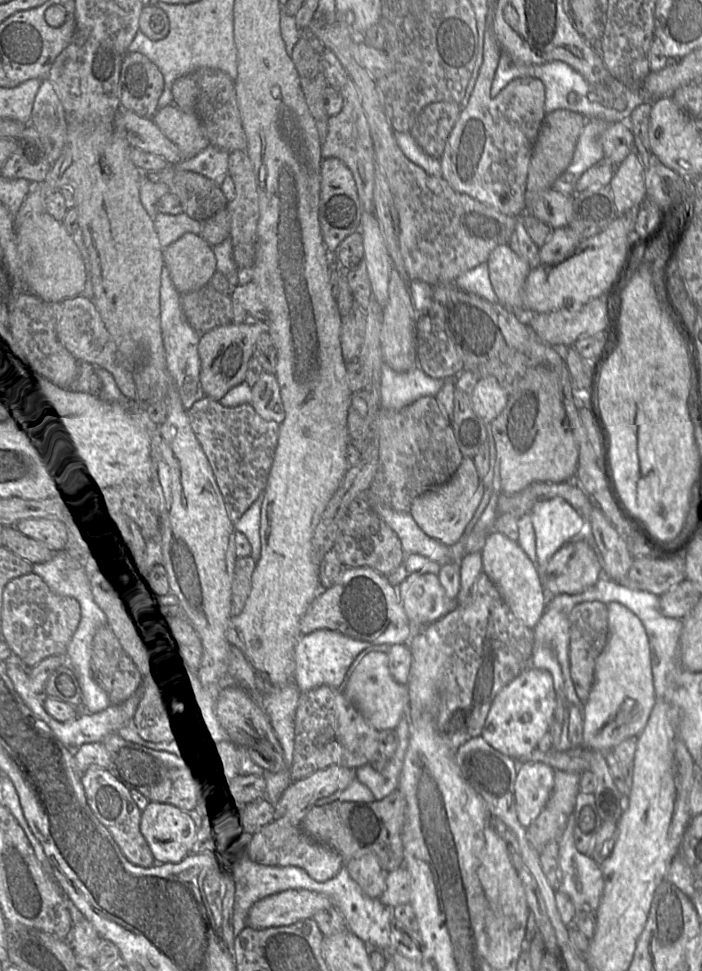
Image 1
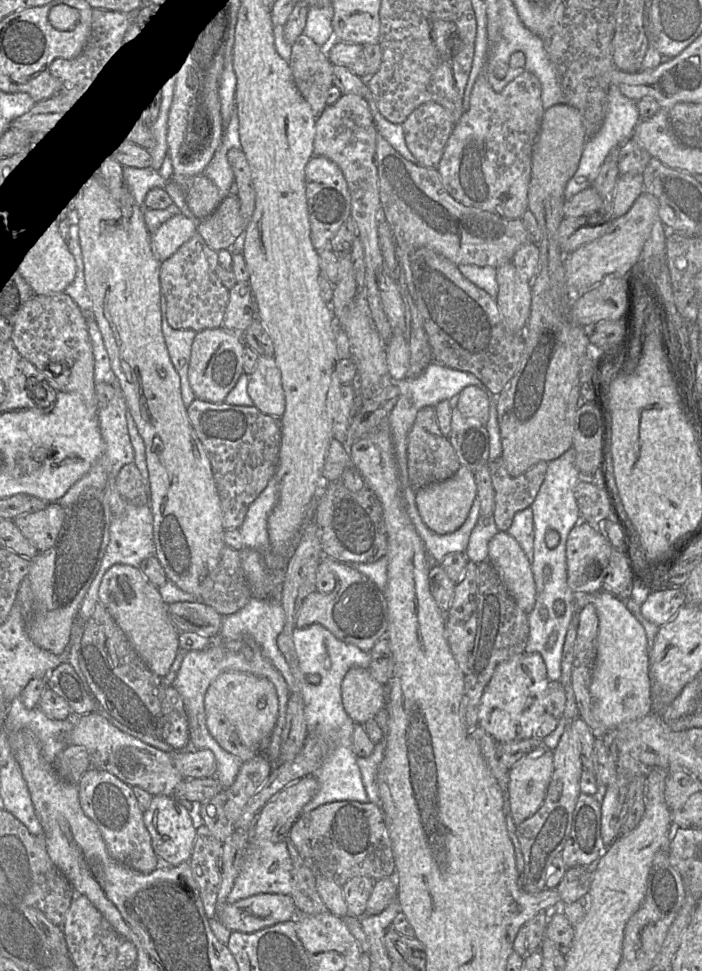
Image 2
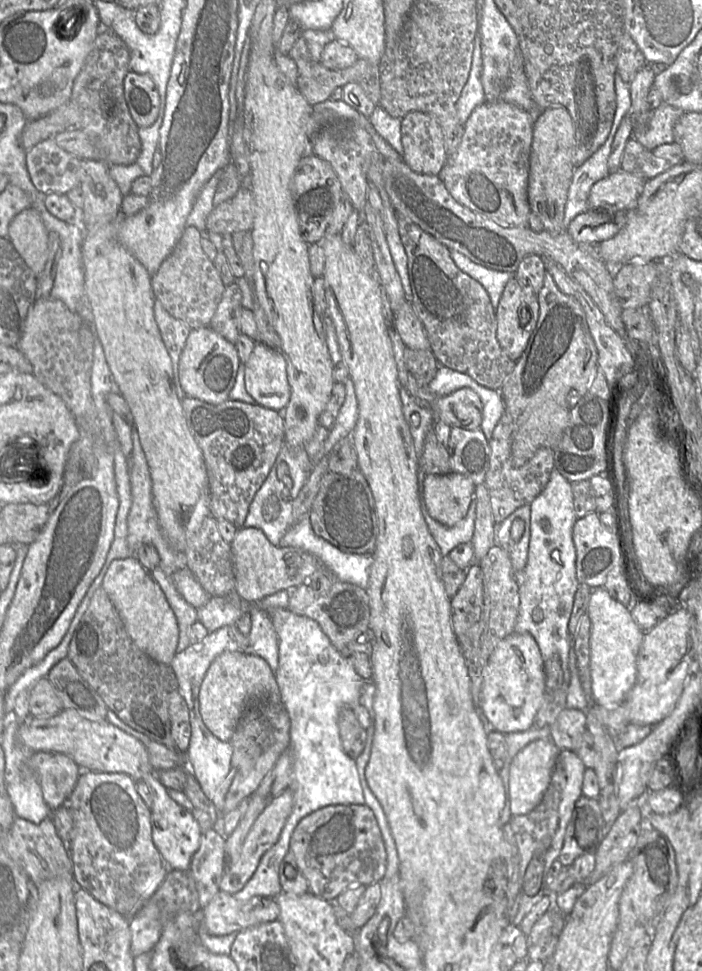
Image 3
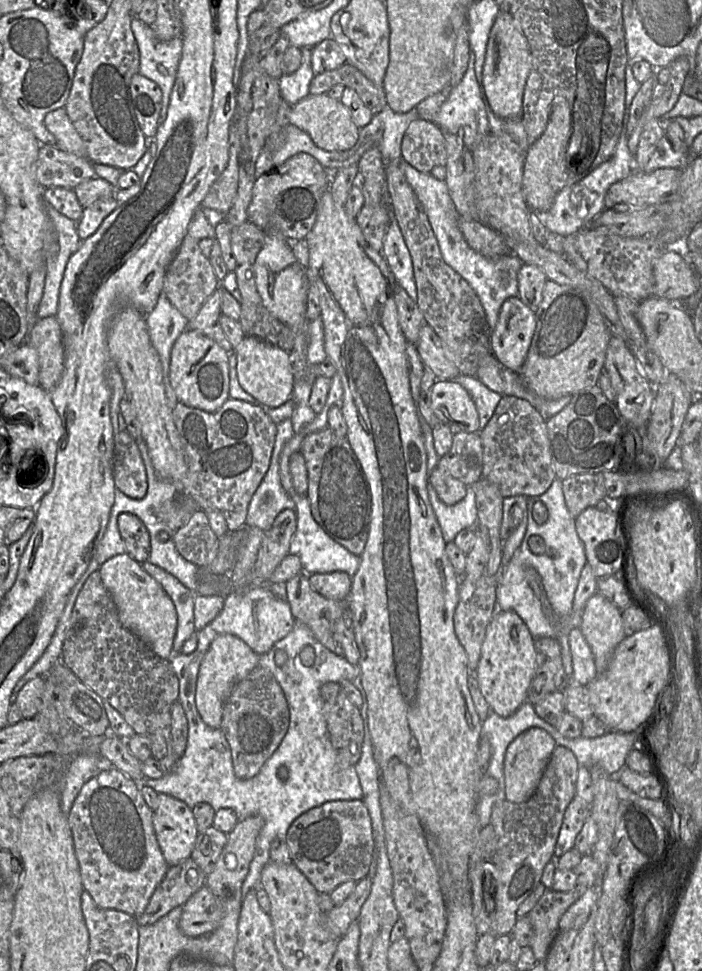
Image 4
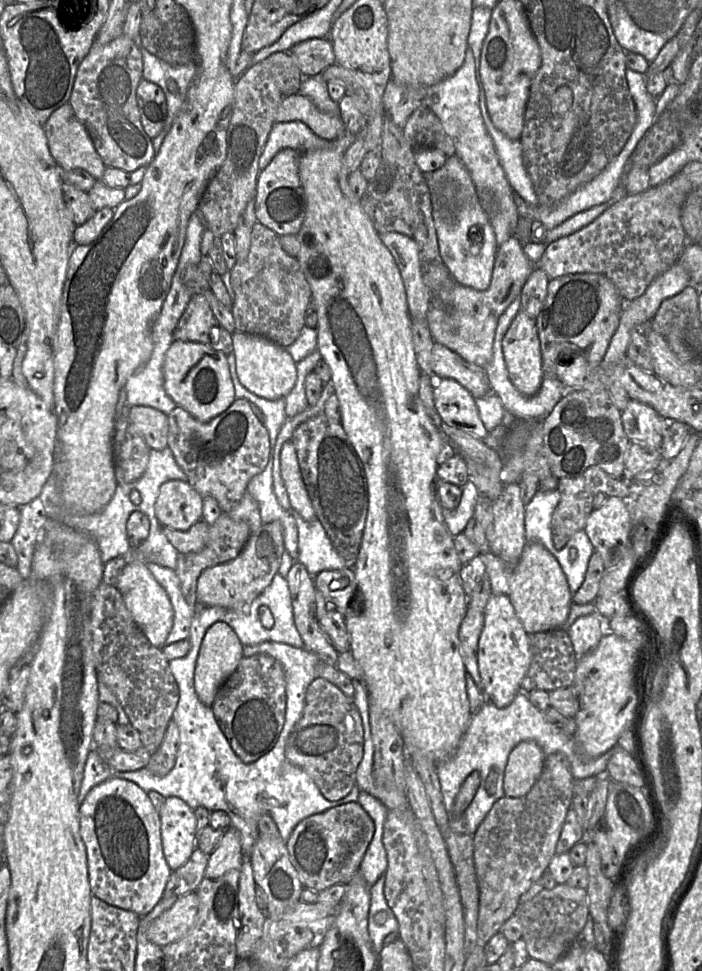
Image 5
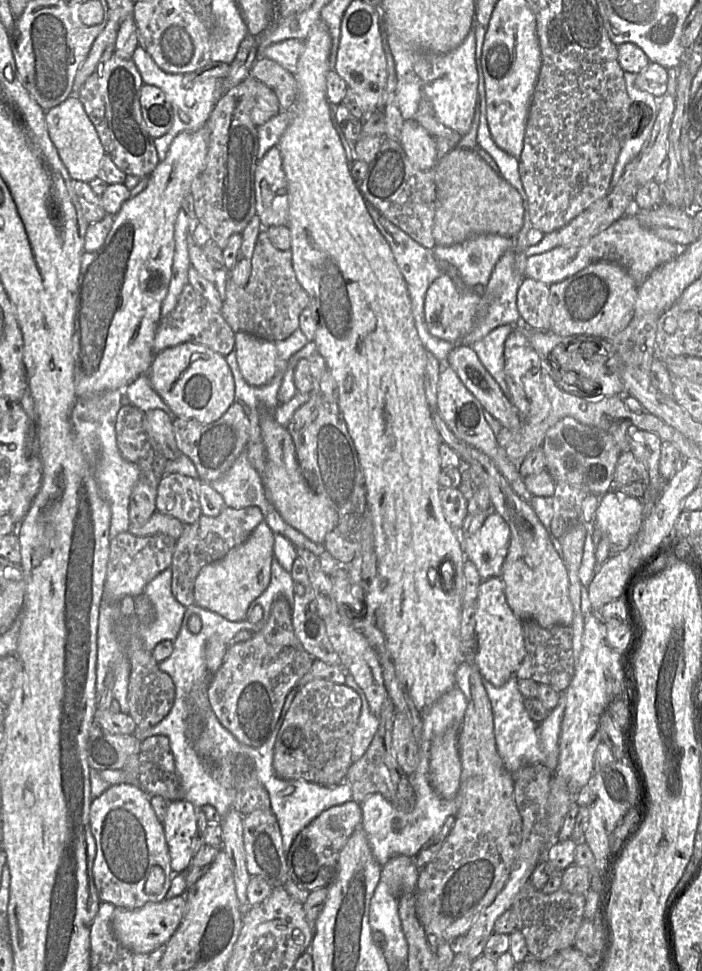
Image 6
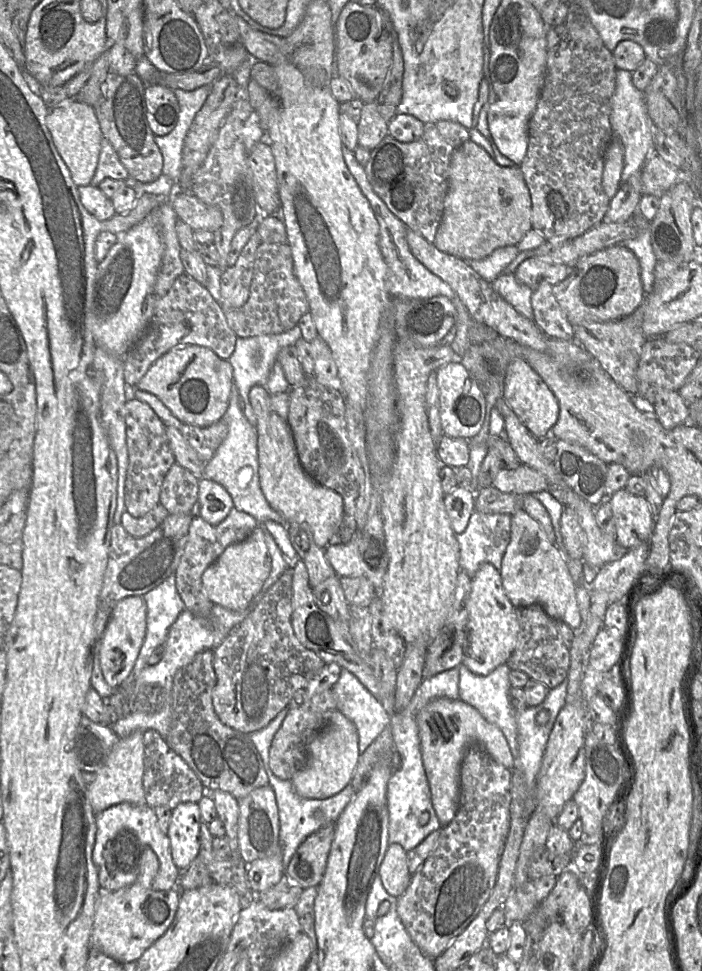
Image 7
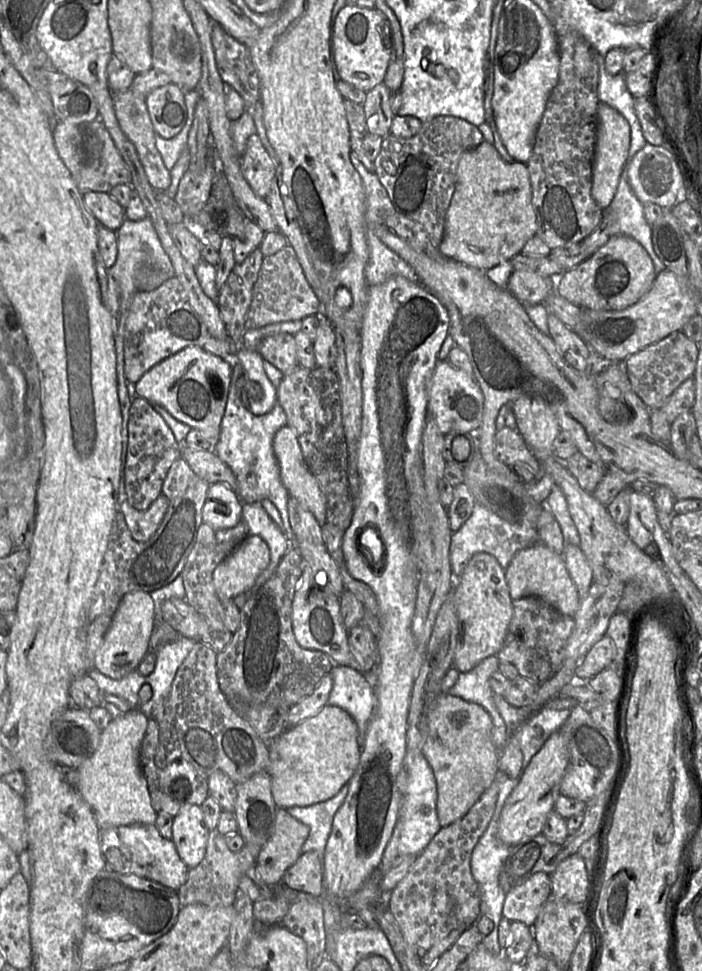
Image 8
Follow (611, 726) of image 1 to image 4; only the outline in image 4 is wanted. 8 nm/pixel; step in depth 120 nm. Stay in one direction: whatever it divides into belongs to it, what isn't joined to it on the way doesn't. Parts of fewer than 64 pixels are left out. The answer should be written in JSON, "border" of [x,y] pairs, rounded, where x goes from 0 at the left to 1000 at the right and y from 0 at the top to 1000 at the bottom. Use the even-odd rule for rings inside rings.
{"border":[[[849,610],[835,621],[826,648],[842,667],[850,694],[859,693],[876,667],[893,655],[886,628]]]}

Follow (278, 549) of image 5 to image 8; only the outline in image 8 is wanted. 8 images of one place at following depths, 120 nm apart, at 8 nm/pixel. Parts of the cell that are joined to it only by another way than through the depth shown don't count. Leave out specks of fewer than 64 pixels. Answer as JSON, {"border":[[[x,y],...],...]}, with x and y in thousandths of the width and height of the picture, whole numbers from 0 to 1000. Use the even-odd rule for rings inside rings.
{"border":[[[353,551],[305,586],[302,598],[309,615],[332,617],[358,607],[383,579],[380,559],[368,551]]]}

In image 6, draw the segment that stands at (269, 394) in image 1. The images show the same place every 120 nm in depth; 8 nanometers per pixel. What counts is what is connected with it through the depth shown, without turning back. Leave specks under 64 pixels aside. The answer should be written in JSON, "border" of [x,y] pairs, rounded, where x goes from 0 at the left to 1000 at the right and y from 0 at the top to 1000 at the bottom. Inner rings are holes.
{"border":[[[338,342],[333,359],[340,381],[355,396],[376,398],[392,387],[396,363],[390,352]]]}

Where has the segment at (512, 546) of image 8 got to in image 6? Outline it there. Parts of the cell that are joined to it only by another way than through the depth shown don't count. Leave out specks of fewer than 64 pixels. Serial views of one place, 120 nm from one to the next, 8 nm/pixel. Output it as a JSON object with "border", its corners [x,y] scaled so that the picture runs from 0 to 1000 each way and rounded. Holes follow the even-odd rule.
{"border":[[[702,525],[675,551],[657,555],[657,564],[662,574],[678,583],[687,597],[694,597],[714,594],[725,559],[726,543],[718,533]]]}

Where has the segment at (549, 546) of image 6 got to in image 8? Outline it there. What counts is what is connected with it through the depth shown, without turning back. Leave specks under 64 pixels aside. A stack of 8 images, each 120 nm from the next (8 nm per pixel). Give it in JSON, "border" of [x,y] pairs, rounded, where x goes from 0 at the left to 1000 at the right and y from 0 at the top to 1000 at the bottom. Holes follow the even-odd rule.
{"border":[[[765,559],[735,570],[719,587],[719,594],[729,618],[751,614],[768,615],[798,631],[815,635],[825,627],[826,615],[802,572],[791,570],[775,559]]]}

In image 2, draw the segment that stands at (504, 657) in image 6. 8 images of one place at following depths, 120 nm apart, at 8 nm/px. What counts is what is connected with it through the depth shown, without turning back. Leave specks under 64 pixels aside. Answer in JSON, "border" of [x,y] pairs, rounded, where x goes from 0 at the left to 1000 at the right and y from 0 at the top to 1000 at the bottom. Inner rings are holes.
{"border":[[[745,671],[714,682],[685,717],[681,747],[707,764],[731,764],[759,759],[778,730],[782,701],[778,685],[766,671]]]}

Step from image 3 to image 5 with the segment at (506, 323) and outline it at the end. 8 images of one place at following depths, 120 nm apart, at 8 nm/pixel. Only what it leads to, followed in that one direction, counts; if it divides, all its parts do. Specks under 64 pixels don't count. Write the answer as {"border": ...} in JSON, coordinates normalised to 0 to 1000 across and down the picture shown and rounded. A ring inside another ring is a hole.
{"border":[[[741,319],[715,350],[725,390],[748,408],[762,407],[775,390],[764,330]]]}

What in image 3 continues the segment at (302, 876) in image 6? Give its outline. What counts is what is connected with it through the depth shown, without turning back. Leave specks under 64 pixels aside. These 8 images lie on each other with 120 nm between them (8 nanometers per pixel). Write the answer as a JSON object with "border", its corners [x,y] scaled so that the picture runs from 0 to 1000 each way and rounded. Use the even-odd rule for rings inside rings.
{"border":[[[479,828],[459,831],[427,844],[412,874],[447,922],[474,929],[499,912],[524,912],[548,900],[551,880],[531,835],[521,828]]]}

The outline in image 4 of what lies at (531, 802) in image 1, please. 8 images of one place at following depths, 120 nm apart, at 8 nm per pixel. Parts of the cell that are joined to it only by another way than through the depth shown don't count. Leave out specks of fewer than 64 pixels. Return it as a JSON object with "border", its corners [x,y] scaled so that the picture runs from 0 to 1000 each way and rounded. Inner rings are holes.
{"border":[[[764,749],[751,751],[726,765],[718,782],[721,824],[738,828],[759,819],[791,769],[789,761],[776,752]]]}

